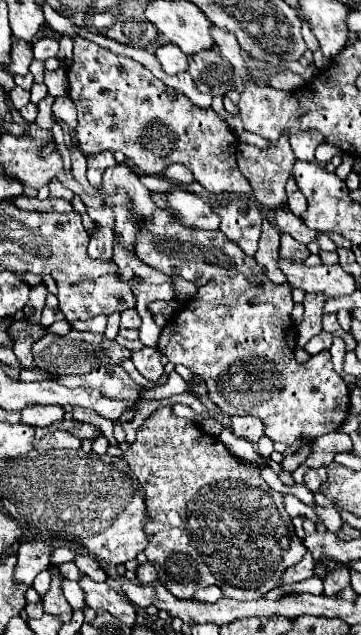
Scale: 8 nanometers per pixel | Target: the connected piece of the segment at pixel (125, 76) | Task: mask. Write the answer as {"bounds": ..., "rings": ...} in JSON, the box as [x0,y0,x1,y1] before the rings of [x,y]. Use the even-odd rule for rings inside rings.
{"bounds":[67,37,253,197],"rings":[[[73,37],[73,63],[67,69],[67,77],[69,97],[79,111],[79,125],[75,133],[79,139],[79,147],[85,153],[121,151],[145,175],[159,175],[167,165],[181,163],[191,169],[197,183],[203,185],[209,193],[235,193],[247,197],[253,193],[249,181],[237,167],[237,137],[235,133],[231,133],[225,119],[221,119],[213,109],[201,109],[193,105],[181,91],[175,91],[161,83],[141,63],[115,55],[113,51],[103,49],[87,39]]]}

